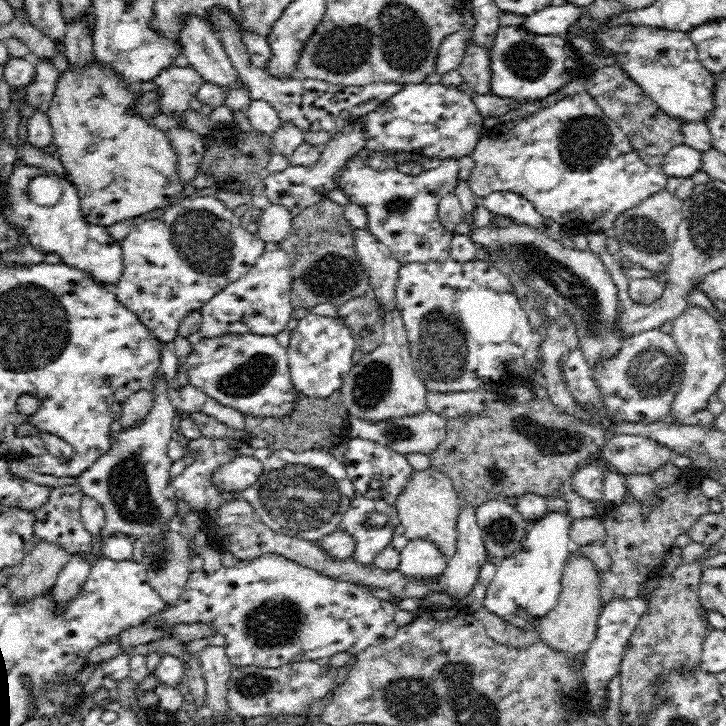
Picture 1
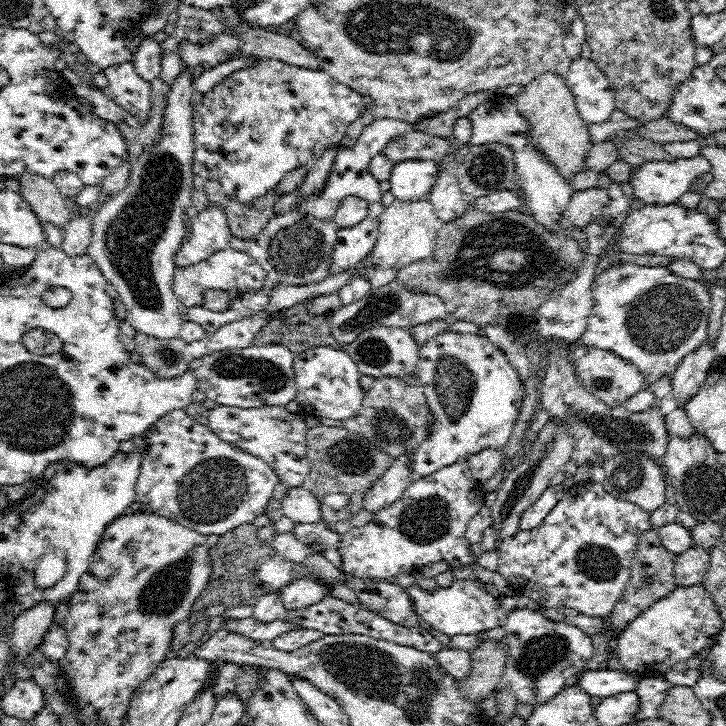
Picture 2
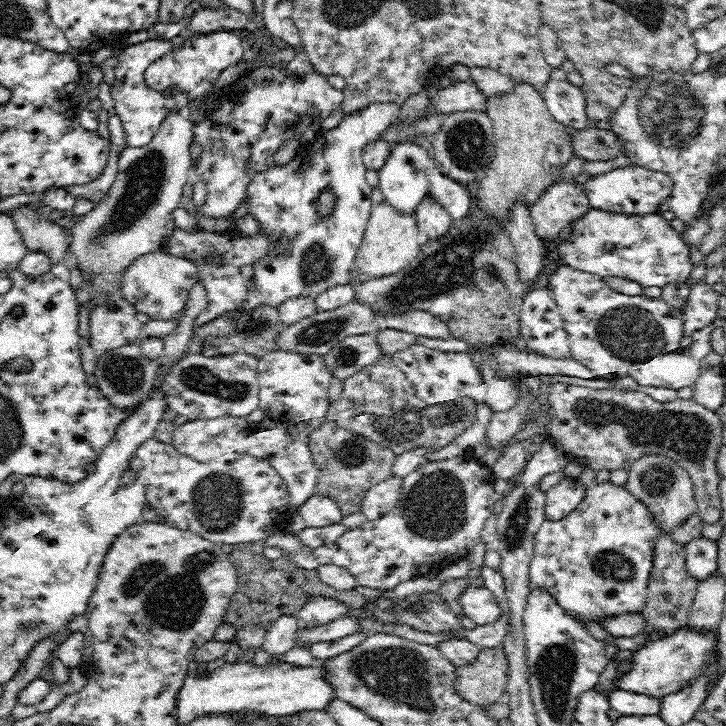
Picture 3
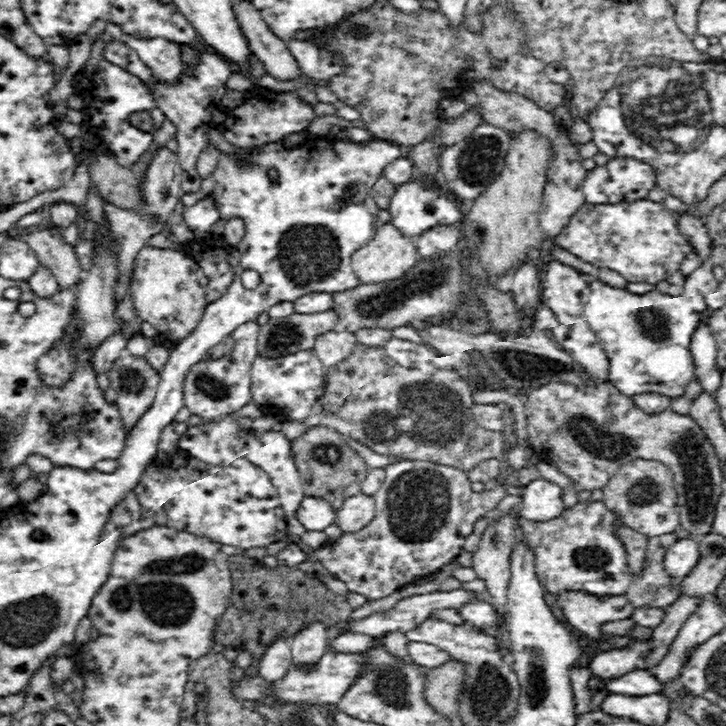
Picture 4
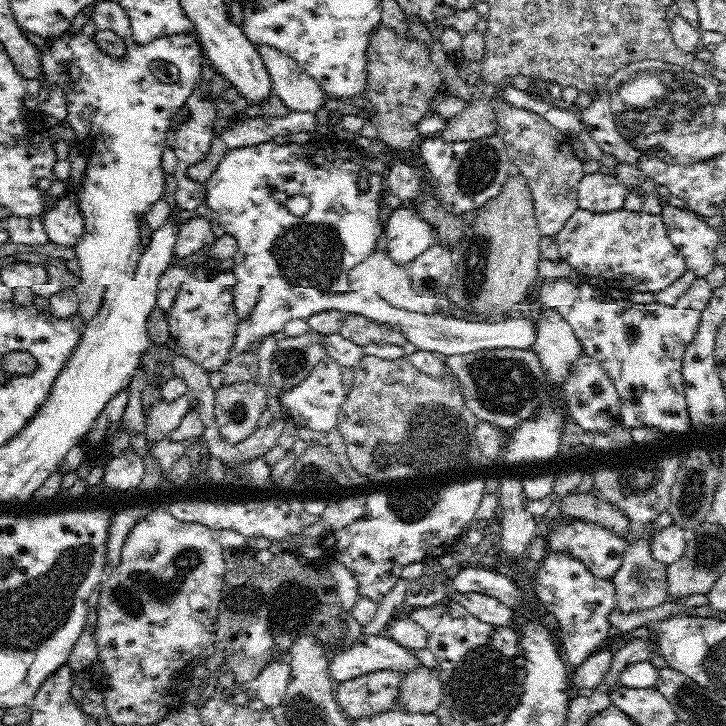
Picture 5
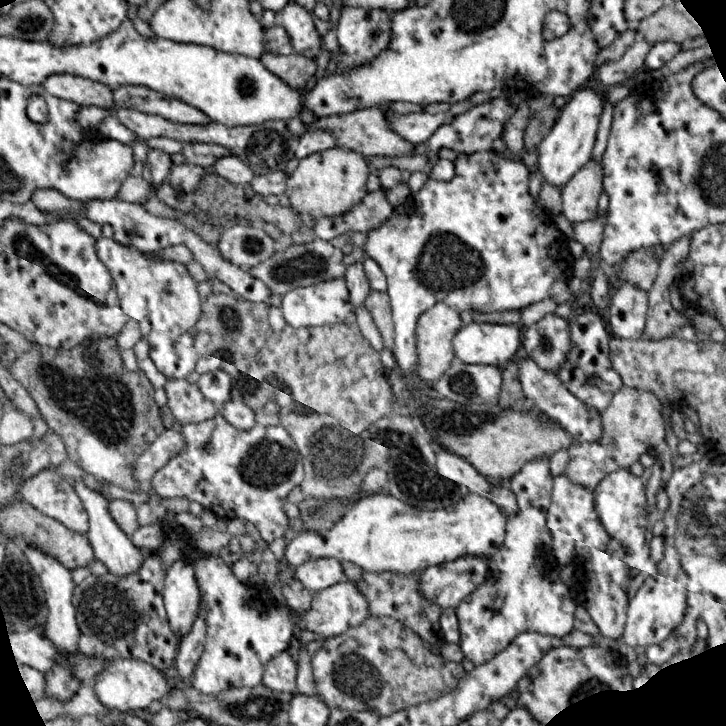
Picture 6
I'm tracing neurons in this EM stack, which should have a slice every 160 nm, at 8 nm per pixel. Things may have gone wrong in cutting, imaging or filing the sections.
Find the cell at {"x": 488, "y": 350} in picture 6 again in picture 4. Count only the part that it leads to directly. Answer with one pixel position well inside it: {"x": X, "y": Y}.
{"x": 419, "y": 205}

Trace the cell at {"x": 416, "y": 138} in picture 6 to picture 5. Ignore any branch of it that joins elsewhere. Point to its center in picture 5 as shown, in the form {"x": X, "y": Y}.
{"x": 157, "y": 258}

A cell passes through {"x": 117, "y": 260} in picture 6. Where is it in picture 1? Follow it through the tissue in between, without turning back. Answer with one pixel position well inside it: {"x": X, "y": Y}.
{"x": 172, "y": 263}

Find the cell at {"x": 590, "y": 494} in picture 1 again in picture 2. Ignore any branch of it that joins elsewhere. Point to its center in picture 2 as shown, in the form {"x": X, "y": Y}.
{"x": 585, "y": 207}

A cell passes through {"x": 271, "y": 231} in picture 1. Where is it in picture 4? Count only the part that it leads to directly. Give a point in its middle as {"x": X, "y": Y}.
{"x": 316, "y": 515}

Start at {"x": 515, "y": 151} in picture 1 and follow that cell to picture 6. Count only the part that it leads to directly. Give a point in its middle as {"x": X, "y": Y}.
{"x": 279, "y": 674}

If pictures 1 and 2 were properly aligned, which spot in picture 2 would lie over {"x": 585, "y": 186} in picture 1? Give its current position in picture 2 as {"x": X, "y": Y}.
{"x": 593, "y": 519}

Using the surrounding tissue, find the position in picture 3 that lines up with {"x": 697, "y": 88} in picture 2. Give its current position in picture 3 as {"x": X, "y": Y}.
{"x": 688, "y": 105}

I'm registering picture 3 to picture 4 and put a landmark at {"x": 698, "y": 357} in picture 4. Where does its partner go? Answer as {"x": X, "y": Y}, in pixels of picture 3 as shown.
{"x": 703, "y": 354}

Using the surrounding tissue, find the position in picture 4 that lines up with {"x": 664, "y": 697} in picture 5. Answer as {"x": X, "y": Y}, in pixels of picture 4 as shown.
{"x": 663, "y": 703}

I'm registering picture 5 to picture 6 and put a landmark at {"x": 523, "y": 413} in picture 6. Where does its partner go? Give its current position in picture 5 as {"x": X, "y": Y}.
{"x": 478, "y": 247}

